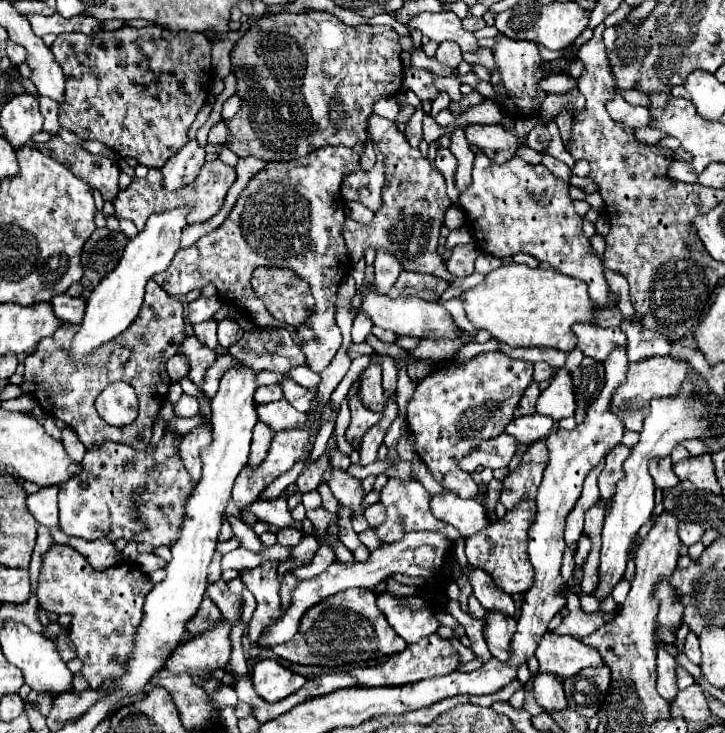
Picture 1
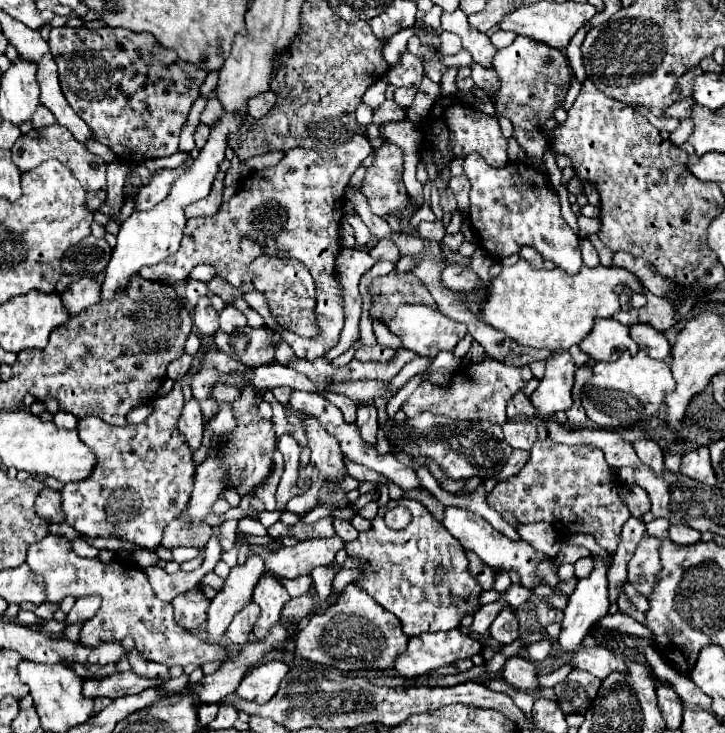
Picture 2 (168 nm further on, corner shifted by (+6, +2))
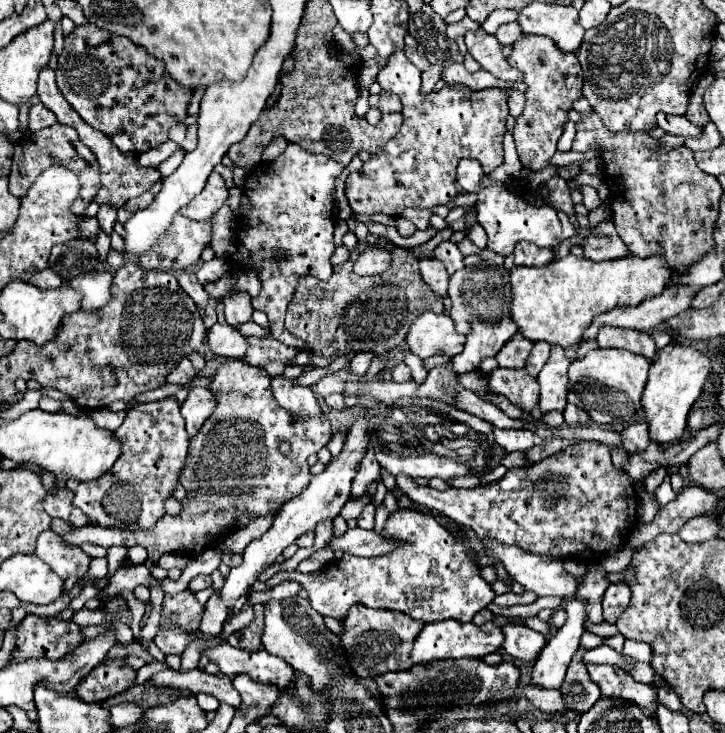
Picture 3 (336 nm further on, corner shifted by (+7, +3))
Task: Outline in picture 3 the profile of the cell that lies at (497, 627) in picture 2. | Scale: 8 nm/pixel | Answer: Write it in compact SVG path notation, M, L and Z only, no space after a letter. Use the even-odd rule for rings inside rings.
M505 624L503 628L503 650L511 654L513 658L531 662L537 658L541 648L545 646L545 638L541 632L533 632L527 626L515 626L515 624Z

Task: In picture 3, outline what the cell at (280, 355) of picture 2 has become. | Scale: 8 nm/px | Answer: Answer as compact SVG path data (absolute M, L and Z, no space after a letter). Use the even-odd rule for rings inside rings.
M245 322L241 326L237 326L237 330L243 334L243 336L257 336L257 338L271 338L271 330L269 328L263 328L255 322Z

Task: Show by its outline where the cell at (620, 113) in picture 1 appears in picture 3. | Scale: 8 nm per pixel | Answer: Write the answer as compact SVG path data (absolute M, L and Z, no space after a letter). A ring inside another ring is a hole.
M663 112L657 115L657 125L667 134L677 134L677 136L699 136L701 128L693 126L685 116L671 115L666 116Z

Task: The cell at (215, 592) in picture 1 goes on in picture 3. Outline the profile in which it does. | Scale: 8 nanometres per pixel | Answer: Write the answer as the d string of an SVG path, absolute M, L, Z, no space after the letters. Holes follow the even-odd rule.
M255 604L255 618L253 622L243 628L241 632L233 632L227 642L235 648L243 648L255 652L261 648L261 632L263 632L263 604Z

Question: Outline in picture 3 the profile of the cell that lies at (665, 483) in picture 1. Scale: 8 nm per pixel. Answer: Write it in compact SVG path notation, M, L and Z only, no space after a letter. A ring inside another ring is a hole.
M637 422L633 426L623 428L621 436L623 436L623 448L629 454L643 452L649 446L649 442L651 442L649 440L649 432L647 432L647 424L643 424L643 422Z

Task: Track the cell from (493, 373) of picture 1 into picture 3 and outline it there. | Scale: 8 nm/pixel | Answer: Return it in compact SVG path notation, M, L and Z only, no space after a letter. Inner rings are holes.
M495 368L489 374L489 392L497 392L507 396L515 406L521 406L525 412L539 402L539 384L533 376L527 374L525 368Z

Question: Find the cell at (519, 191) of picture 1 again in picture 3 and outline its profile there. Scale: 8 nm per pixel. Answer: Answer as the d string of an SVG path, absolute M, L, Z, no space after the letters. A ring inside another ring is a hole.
M461 160L457 166L457 180L461 184L461 188L465 192L475 192L477 194L477 212L479 212L479 224L485 228L487 232L487 248L501 254L501 256L509 256L513 254L515 246L519 242L531 242L537 244L541 248L555 248L557 246L557 238L563 234L561 222L555 214L555 210L545 210L539 206L531 206L529 202L525 202L523 196L519 196L517 190L521 188L511 188L505 182L491 182L489 186L481 186L485 182L487 174L483 172L481 164L477 164L477 160Z

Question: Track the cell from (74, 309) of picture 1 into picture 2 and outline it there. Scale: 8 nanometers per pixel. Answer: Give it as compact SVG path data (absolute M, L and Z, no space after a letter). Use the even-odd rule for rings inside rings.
M82 277L62 293L62 301L66 303L70 315L76 315L100 301L100 289L100 281L94 277Z

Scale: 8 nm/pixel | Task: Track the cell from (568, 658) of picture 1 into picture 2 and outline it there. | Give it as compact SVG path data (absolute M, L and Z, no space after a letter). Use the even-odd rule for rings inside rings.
M602 645L592 647L580 647L574 655L568 655L568 661L574 663L578 669L584 669L598 679L606 679L612 671L626 675L628 667L620 655L616 655L612 649L606 649Z

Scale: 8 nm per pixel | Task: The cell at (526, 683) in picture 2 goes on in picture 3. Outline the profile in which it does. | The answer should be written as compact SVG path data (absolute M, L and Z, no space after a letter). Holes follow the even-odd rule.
M533 682L523 686L523 692L527 696L527 700L531 700L531 704L535 708L539 708L541 712L565 712L565 704L561 698L559 690L551 690L551 688L537 688Z

